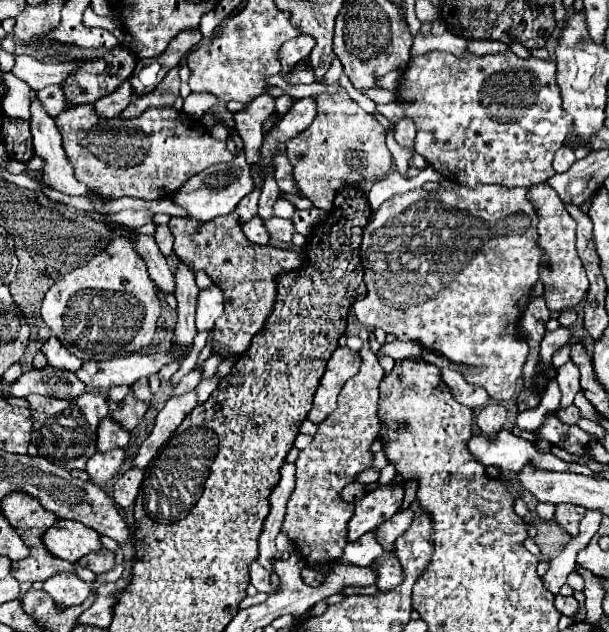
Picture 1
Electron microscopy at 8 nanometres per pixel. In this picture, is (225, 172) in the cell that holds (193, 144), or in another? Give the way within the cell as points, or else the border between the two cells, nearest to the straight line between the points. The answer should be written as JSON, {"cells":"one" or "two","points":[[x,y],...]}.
{"cells":"two","points":[[170,198],[191,176],[199,174],[200,171],[206,170],[209,166],[213,166],[213,164],[230,162],[236,156]]}

